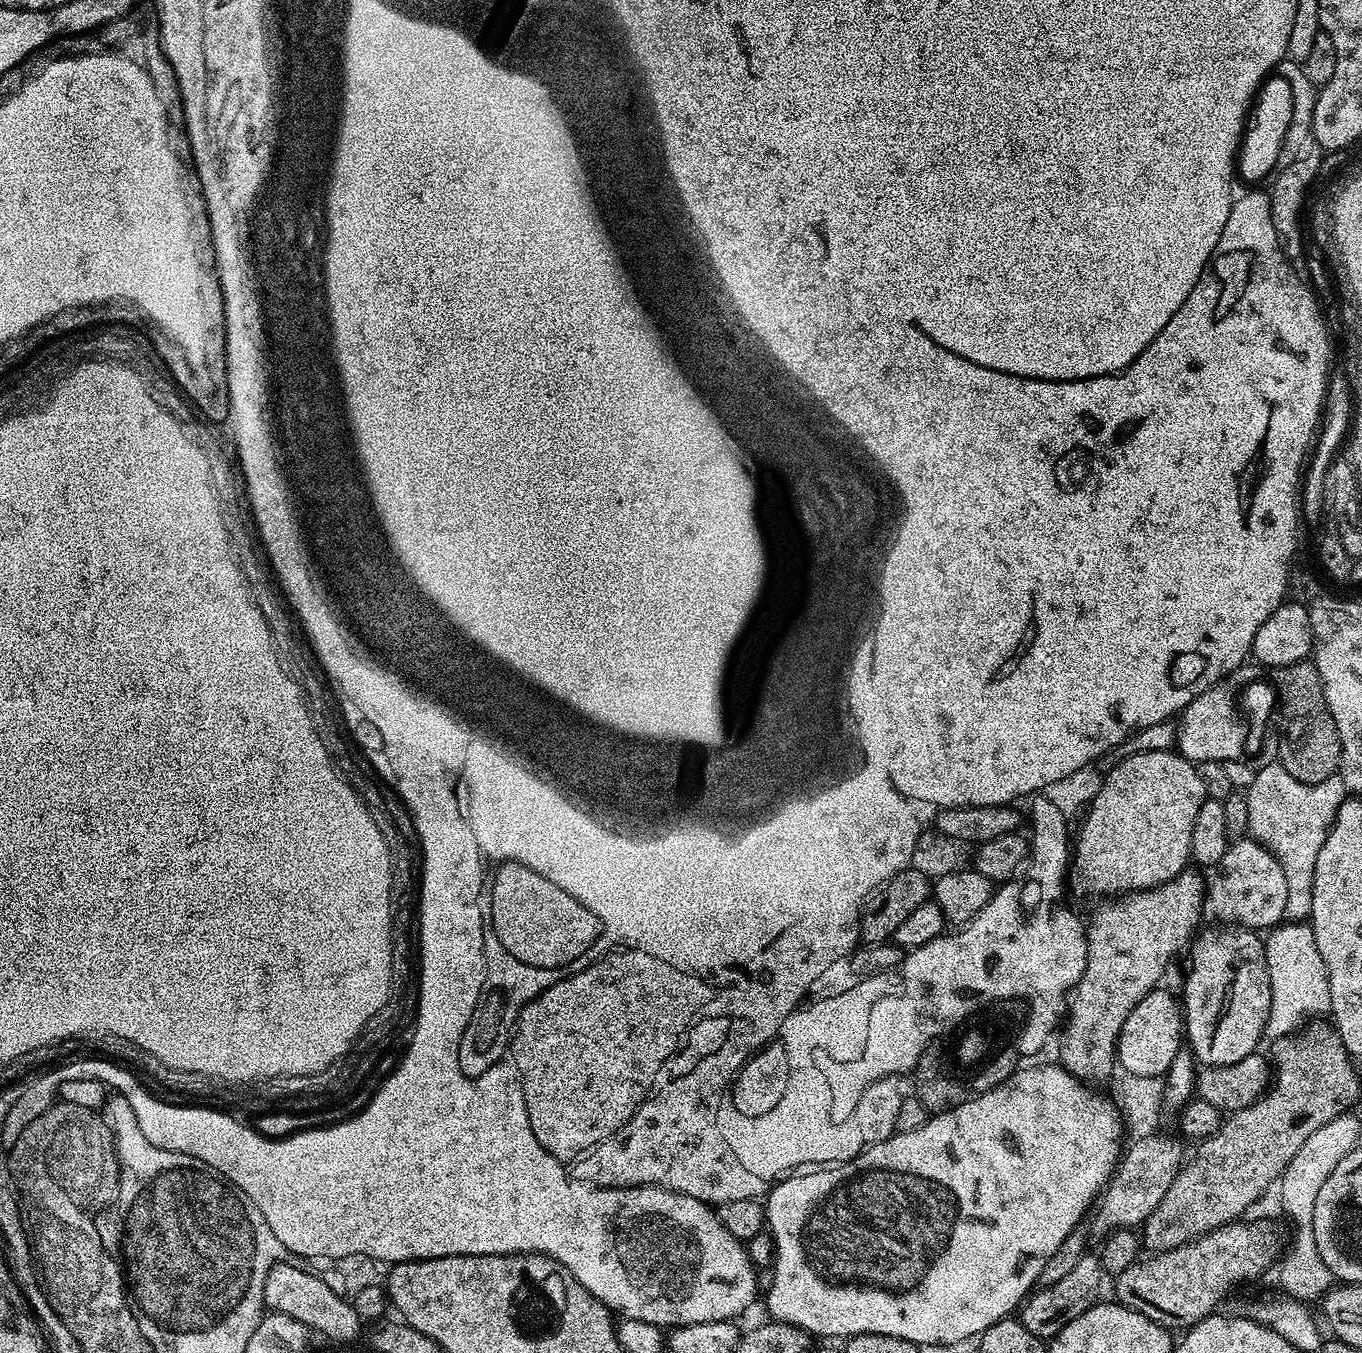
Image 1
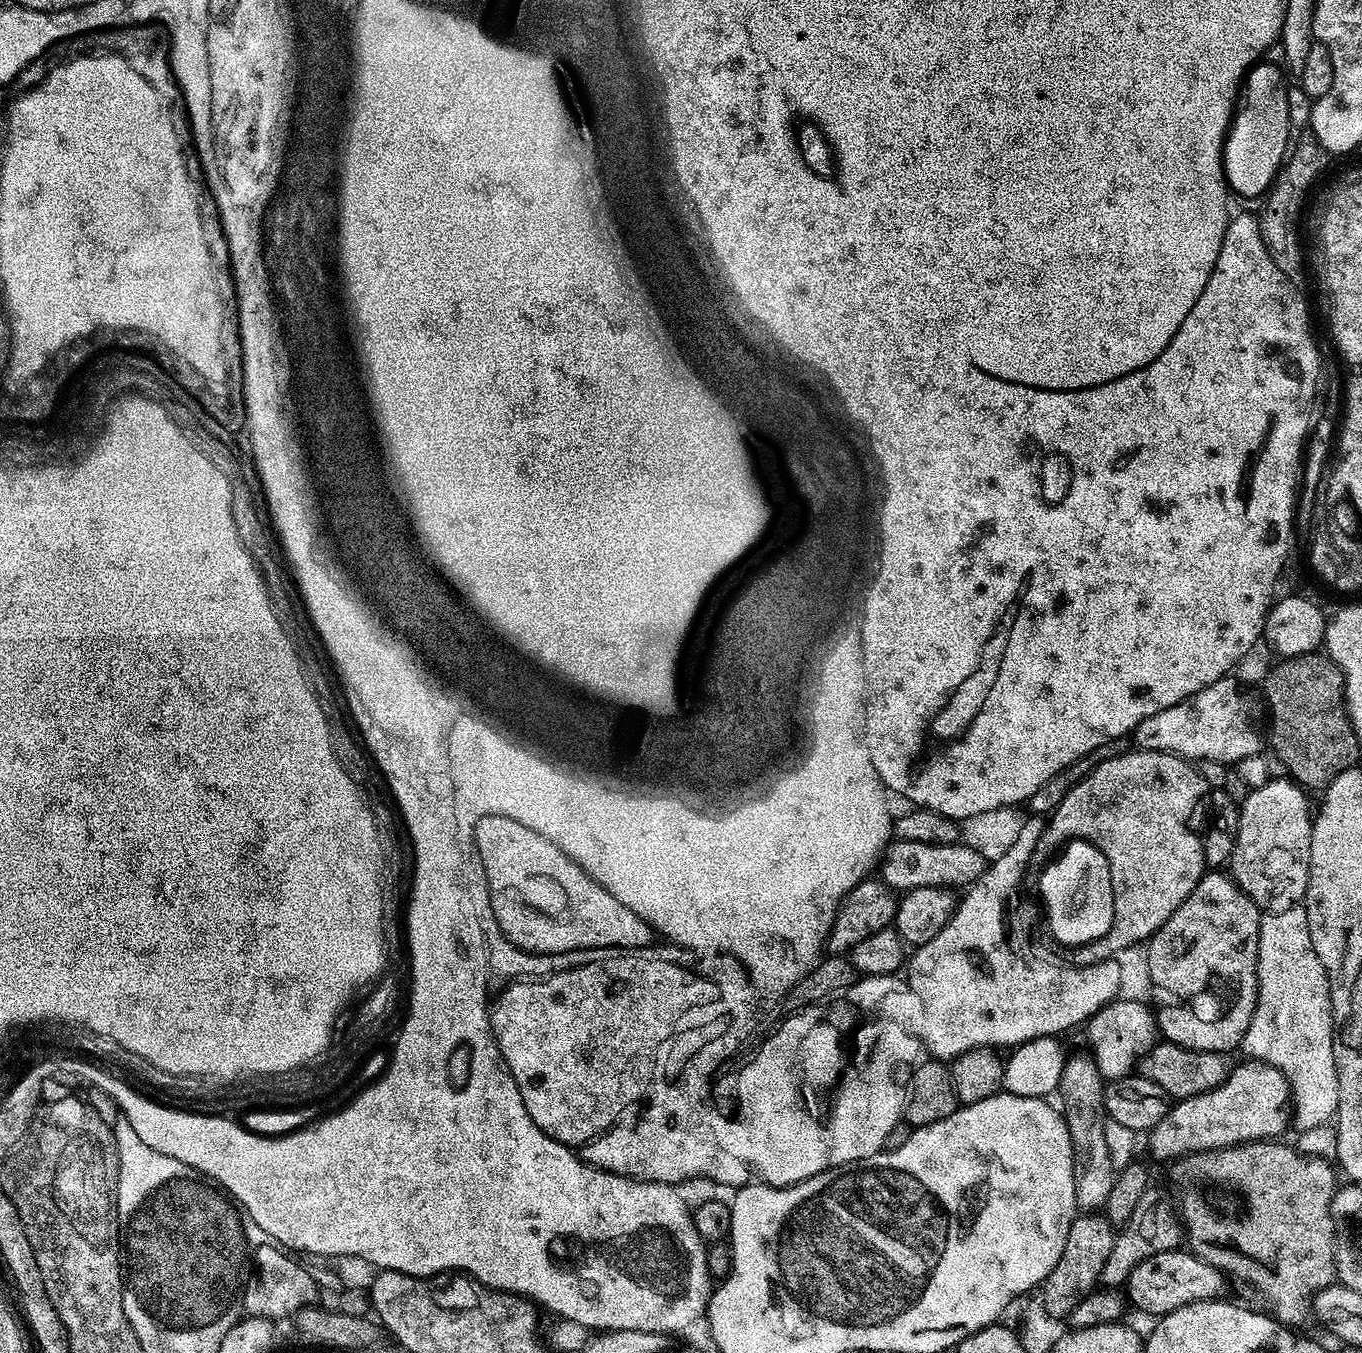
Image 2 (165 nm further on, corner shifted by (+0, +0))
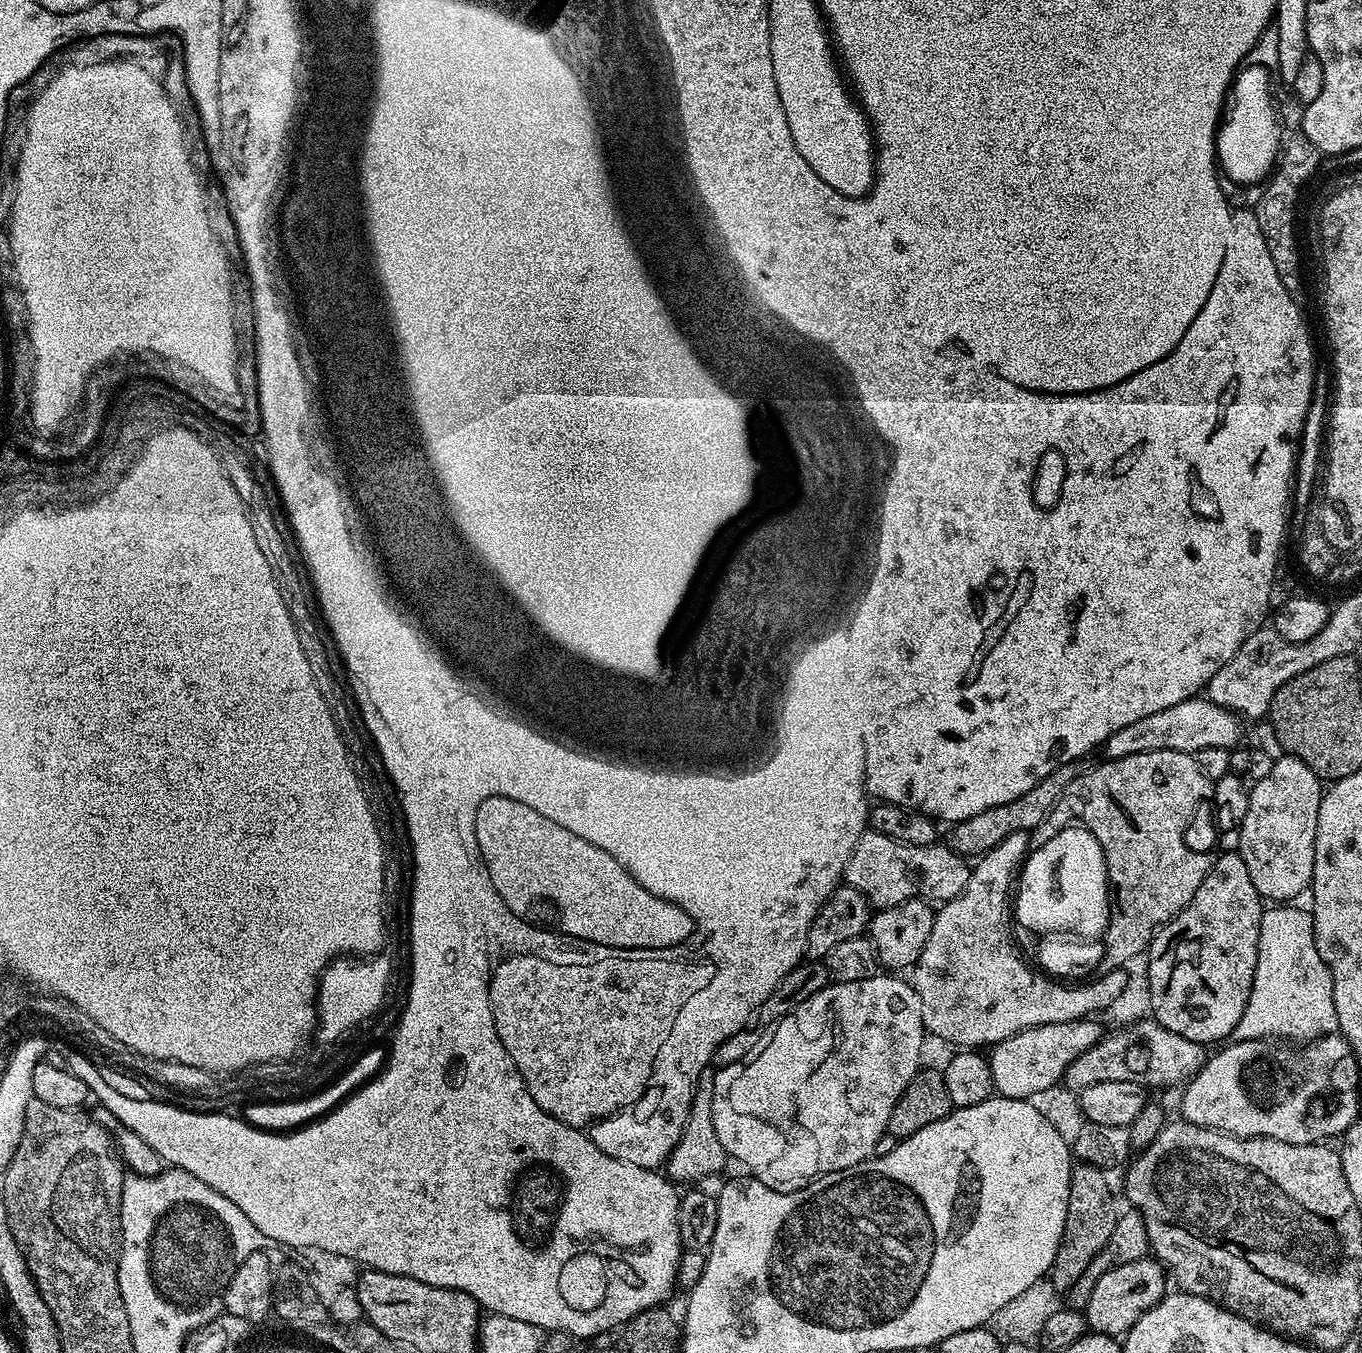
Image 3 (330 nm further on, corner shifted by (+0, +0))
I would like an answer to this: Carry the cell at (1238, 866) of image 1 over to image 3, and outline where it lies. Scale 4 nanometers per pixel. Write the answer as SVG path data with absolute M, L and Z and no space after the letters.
M1287 754L1280 756L1273 761L1270 773L1266 774L1265 778L1255 781L1249 789L1246 818L1239 829L1237 848L1261 899L1276 904L1295 901L1296 896L1303 891L1305 893L1311 887L1318 806L1324 793L1320 778L1301 759Z

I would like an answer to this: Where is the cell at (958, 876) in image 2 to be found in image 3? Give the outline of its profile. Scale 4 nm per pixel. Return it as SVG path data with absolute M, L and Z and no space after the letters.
M868 830L856 843L856 849L852 851L852 857L844 868L843 879L868 897L873 909L879 910L898 906L907 900L952 900L962 894L971 874L969 861L943 843L910 846Z

